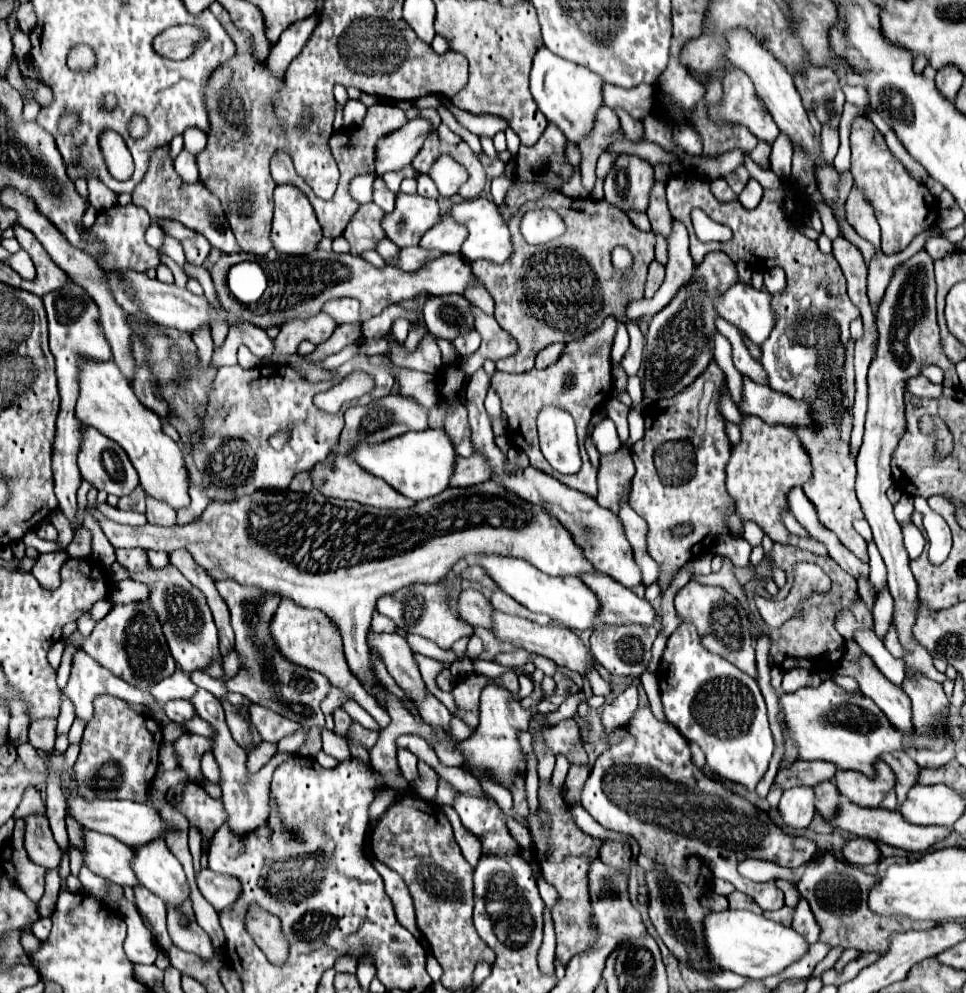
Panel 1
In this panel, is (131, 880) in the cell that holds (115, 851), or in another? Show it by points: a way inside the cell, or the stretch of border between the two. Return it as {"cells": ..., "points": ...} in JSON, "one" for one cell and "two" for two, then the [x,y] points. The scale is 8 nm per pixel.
{"cells":"one","points":[[123,866]]}

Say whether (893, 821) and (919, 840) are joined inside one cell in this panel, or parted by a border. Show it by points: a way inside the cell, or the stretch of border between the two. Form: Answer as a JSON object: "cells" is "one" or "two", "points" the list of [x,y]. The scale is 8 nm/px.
{"cells":"one","points":[[906,830]]}

